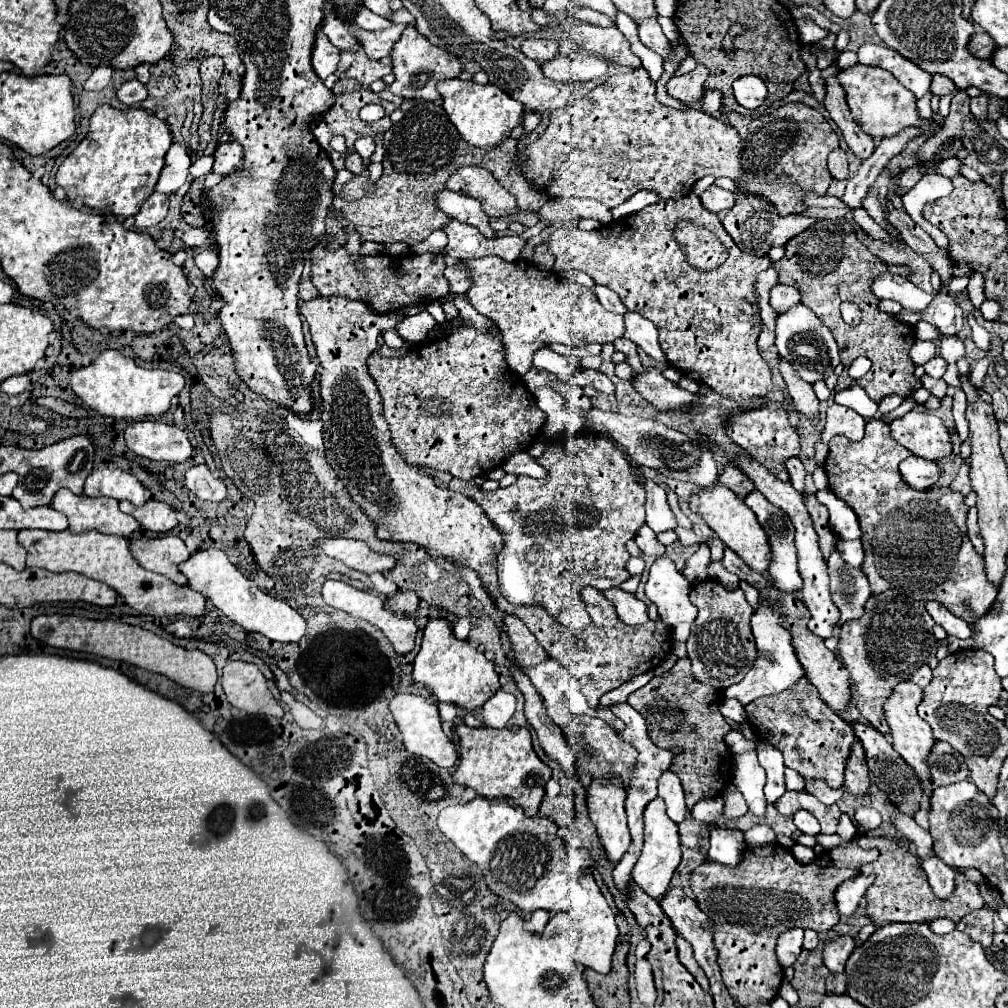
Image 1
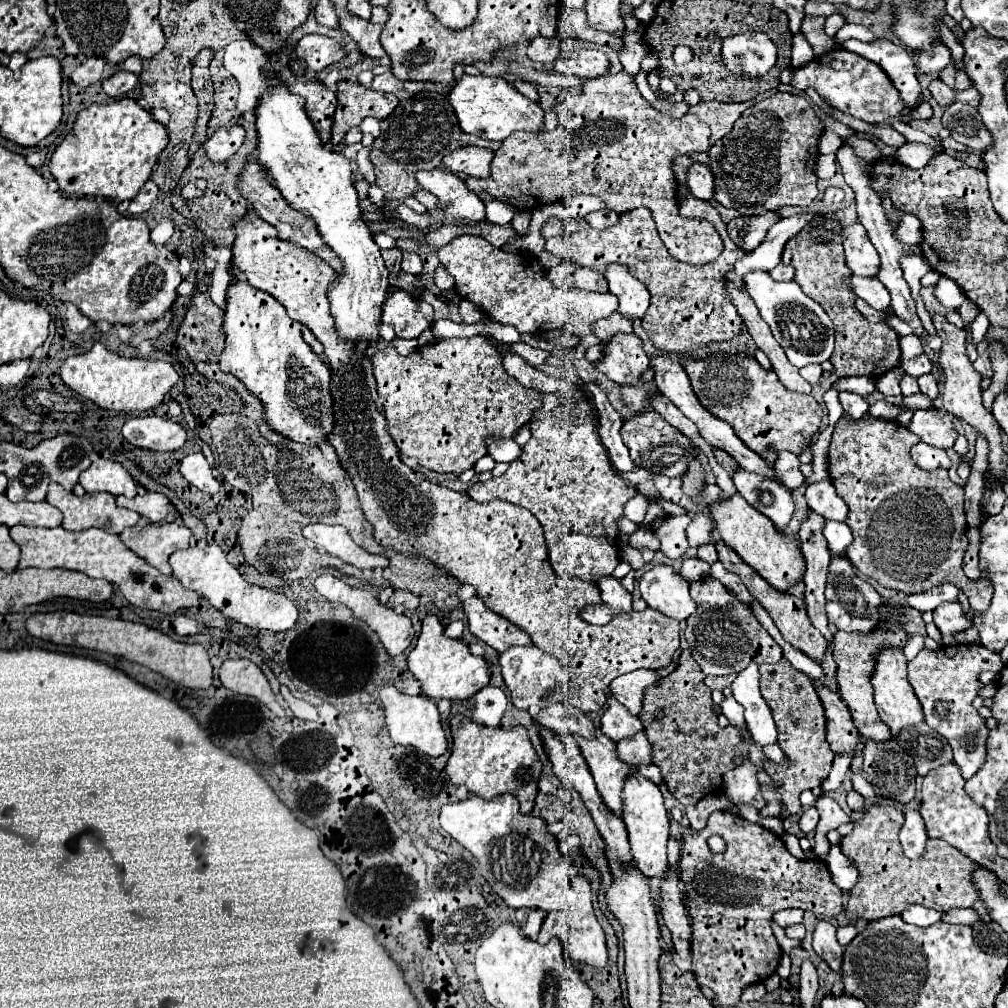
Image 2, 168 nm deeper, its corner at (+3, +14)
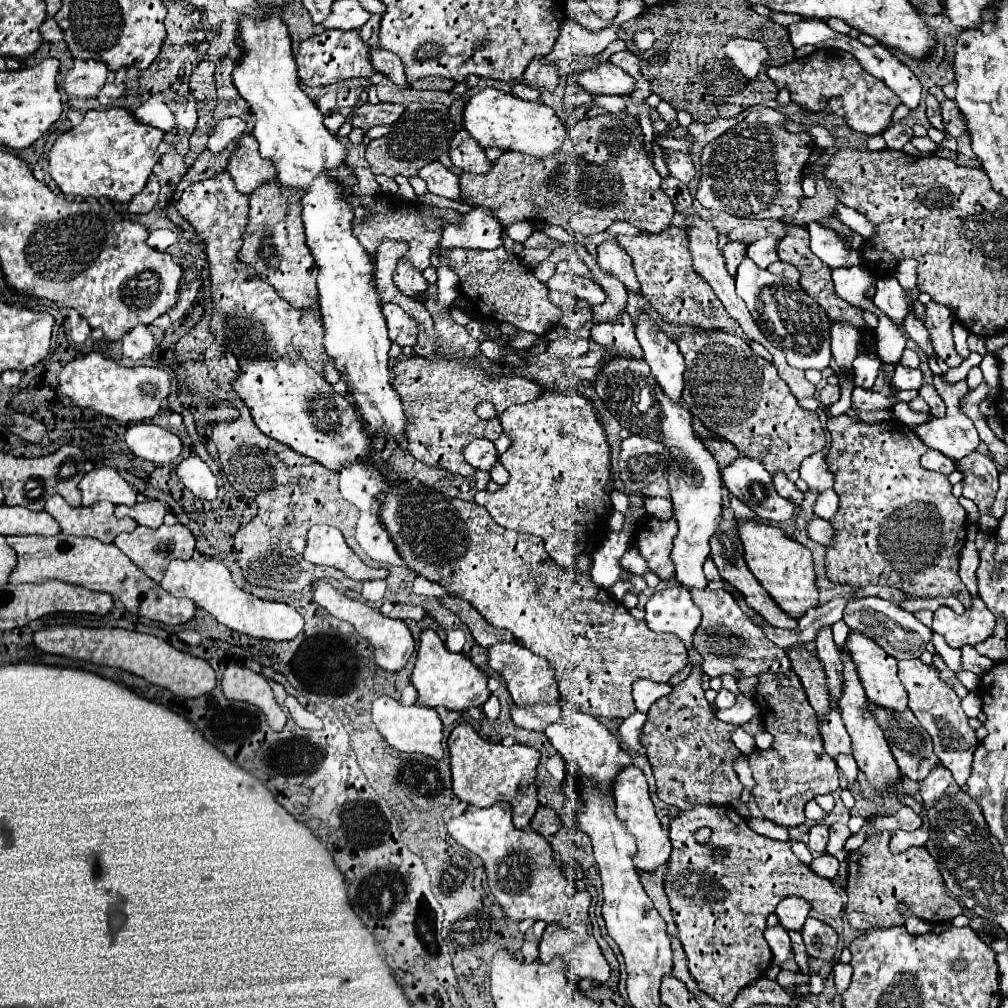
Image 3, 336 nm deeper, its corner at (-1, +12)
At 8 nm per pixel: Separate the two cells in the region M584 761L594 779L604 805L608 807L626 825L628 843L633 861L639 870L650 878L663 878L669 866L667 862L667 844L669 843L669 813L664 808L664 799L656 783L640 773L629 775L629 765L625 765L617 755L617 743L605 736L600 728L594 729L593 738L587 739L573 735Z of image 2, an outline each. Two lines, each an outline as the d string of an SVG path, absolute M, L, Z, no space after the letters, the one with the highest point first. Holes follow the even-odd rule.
M596 727L593 738L573 735L571 740L576 742L584 761L587 762L604 805L610 812L621 817L621 794L626 779L630 776L630 769L629 765L625 765L618 757L617 743L612 743L612 740Z
M640 773L627 777L622 790L623 805L621 820L626 825L628 843L633 861L639 870L650 878L663 878L669 866L667 862L667 844L669 843L669 813L664 808L664 799L656 783Z

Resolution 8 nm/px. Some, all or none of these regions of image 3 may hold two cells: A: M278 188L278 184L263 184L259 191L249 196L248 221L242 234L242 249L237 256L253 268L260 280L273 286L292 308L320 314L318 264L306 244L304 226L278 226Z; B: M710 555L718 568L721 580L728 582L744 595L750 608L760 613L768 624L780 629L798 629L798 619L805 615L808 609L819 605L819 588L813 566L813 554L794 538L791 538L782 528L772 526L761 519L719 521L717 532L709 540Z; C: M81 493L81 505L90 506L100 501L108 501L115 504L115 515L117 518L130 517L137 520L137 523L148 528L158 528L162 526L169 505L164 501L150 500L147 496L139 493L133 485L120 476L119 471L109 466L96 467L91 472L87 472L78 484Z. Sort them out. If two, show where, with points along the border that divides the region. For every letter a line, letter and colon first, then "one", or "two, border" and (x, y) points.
A: one
B: two, border (737, 521), (737, 534), (749, 571), (769, 596), (785, 612), (797, 619)
C: two, border (139, 493), (132, 505), (124, 503), (115, 505)

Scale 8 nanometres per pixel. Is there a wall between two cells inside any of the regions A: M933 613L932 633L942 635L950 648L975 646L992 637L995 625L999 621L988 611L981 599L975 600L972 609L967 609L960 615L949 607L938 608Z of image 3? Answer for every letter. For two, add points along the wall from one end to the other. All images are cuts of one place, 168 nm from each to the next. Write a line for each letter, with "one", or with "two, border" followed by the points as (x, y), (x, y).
A: one

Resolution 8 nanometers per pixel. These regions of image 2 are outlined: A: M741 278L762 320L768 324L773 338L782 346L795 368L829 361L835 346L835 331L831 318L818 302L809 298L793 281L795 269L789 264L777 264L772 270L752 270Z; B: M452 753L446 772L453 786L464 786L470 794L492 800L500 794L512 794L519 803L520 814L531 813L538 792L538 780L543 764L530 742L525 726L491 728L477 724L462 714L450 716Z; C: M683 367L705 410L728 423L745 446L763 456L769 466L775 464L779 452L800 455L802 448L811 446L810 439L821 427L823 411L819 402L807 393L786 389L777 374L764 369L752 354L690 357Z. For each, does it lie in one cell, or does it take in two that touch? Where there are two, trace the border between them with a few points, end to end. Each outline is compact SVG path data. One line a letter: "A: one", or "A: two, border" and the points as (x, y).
A: two, border (769, 271), (775, 279), (792, 281)
B: one
C: one

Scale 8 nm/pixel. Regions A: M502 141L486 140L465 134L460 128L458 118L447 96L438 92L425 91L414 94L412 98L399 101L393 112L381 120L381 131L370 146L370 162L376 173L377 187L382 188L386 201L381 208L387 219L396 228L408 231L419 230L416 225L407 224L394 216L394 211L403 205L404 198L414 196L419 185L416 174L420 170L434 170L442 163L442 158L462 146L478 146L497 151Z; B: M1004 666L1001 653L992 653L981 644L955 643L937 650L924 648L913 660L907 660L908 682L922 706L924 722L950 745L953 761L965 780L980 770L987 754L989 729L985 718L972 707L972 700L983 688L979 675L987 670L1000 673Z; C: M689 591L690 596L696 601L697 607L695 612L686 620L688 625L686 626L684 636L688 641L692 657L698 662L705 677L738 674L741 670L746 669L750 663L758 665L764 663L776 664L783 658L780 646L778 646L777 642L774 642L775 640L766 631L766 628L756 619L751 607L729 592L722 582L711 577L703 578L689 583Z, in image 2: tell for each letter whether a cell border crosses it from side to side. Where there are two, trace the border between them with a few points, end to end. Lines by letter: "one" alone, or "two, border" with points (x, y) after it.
A: one
B: one
C: one

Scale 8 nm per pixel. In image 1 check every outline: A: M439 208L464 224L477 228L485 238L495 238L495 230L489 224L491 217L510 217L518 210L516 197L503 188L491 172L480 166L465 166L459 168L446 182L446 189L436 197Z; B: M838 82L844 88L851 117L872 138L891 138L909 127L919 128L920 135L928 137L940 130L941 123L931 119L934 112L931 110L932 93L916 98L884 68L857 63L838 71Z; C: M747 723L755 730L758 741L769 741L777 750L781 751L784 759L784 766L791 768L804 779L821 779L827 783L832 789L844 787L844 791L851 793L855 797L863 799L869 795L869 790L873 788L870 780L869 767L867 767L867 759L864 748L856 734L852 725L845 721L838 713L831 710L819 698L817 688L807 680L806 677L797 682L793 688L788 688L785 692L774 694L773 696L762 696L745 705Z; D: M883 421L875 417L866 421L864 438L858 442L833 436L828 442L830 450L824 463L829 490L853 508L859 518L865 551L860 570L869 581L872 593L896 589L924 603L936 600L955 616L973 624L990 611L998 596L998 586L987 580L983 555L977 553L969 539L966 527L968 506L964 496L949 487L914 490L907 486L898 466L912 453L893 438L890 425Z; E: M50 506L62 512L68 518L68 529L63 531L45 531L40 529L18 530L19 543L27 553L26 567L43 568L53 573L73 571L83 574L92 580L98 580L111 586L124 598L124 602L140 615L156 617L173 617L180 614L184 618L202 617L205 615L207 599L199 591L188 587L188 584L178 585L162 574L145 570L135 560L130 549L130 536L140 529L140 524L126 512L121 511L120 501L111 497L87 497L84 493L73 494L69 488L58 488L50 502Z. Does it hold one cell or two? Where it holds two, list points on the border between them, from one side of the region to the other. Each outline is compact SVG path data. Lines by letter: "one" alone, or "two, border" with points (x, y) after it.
A: two, border (446, 189), (458, 191), (476, 198), (490, 218)
B: two, border (917, 98), (916, 108), (918, 113), (922, 117), (930, 119)
C: two, border (855, 738), (851, 744), (850, 753), (847, 756), (844, 767), (844, 786)
D: one
E: two, border (67, 529), (75, 533), (94, 529), (114, 535), (122, 535), (129, 539)

